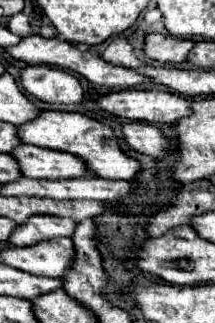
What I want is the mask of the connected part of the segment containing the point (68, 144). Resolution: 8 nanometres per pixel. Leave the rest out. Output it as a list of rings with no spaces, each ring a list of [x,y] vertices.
[[[44,110],[28,124],[18,126],[18,134],[22,134],[24,144],[58,150],[58,152],[68,152],[68,154],[74,154],[76,158],[82,158],[82,162],[86,162],[86,168],[102,178],[130,180],[130,178],[134,178],[134,174],[140,168],[140,164],[134,158],[126,156],[120,150],[118,138],[114,136],[114,132],[110,128],[106,128],[104,124],[100,124],[88,116],[82,116],[82,114]]]

